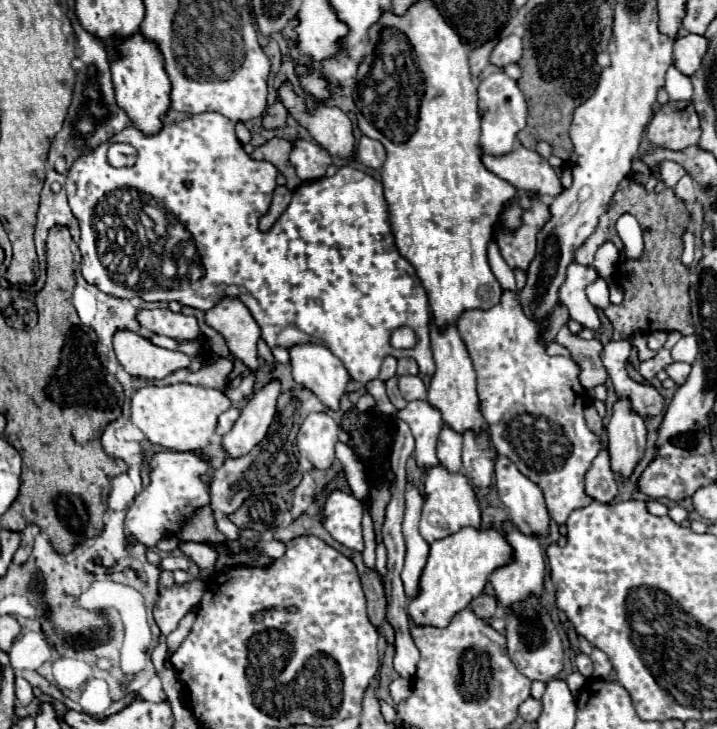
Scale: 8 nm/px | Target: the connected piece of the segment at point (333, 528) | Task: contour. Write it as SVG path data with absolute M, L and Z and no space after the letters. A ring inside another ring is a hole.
M332 492L324 506L324 528L340 544L362 552L362 504L346 492Z

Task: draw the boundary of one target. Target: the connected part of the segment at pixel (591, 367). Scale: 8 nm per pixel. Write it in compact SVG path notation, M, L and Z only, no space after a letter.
M562 326L556 342L566 346L570 352L570 358L580 366L578 380L584 390L596 388L608 380L608 372L604 370L604 364L600 360L602 344L598 340L584 340L568 330L568 326Z

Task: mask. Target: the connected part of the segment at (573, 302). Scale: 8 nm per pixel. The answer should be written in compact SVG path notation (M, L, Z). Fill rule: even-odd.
M572 262L566 272L566 282L560 288L560 302L568 306L570 318L580 322L584 328L600 328L600 318L596 308L588 302L586 286L598 278L596 270L592 266L582 266L578 262Z

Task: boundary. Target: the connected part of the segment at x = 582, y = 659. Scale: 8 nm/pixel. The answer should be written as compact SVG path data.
M579 653L575 658L575 665L577 670L586 678L590 678L593 673L593 664L590 657Z

